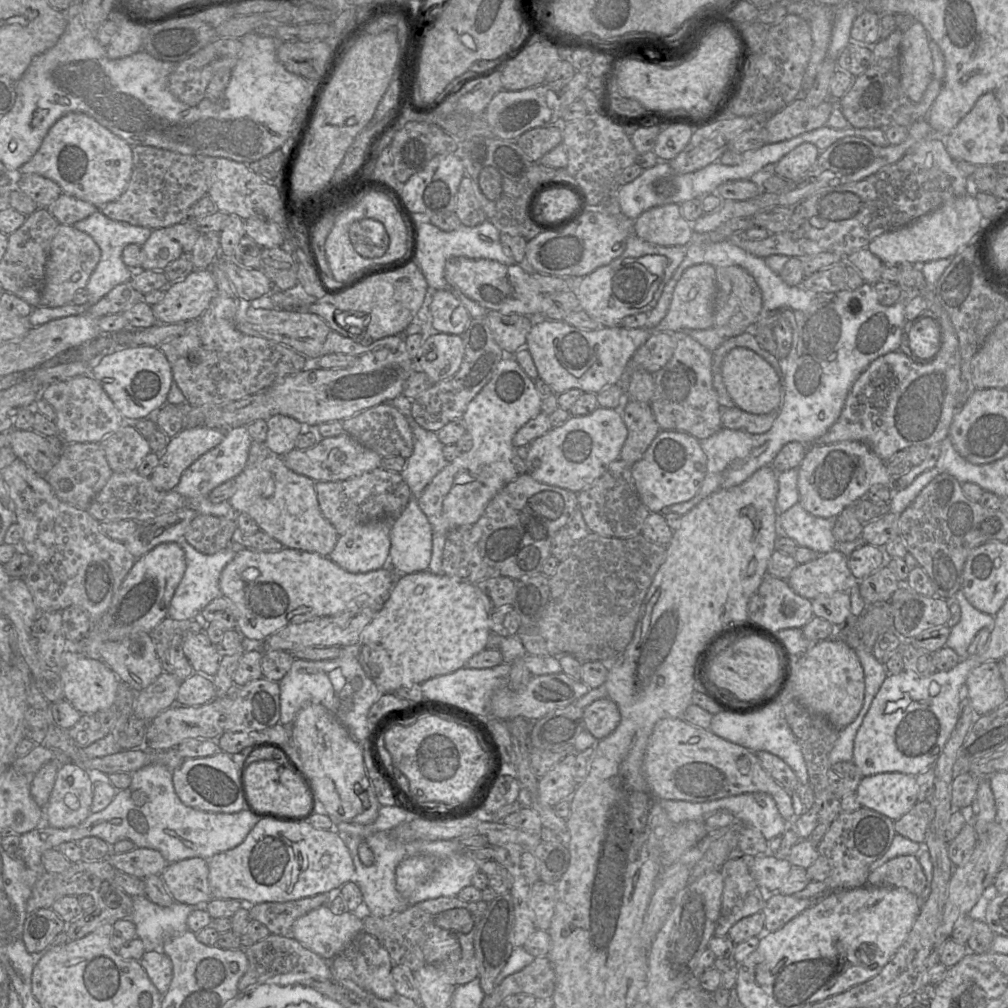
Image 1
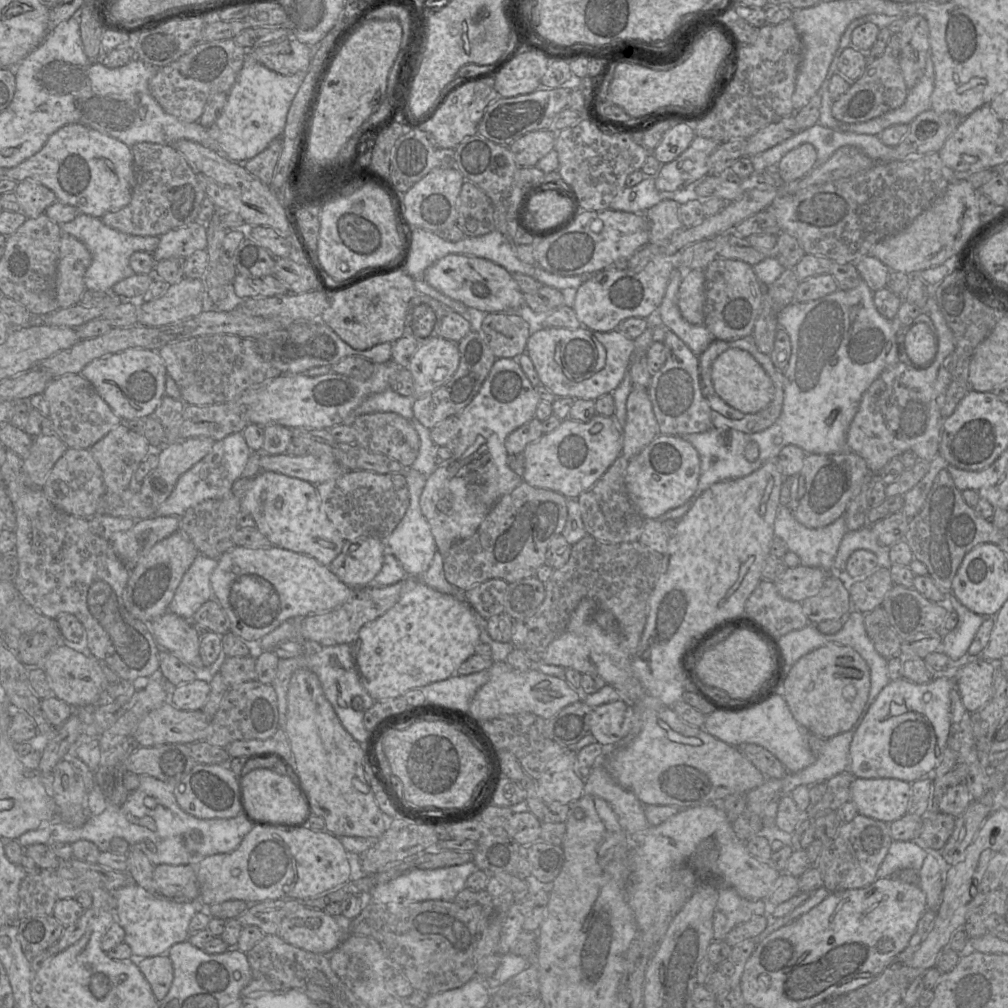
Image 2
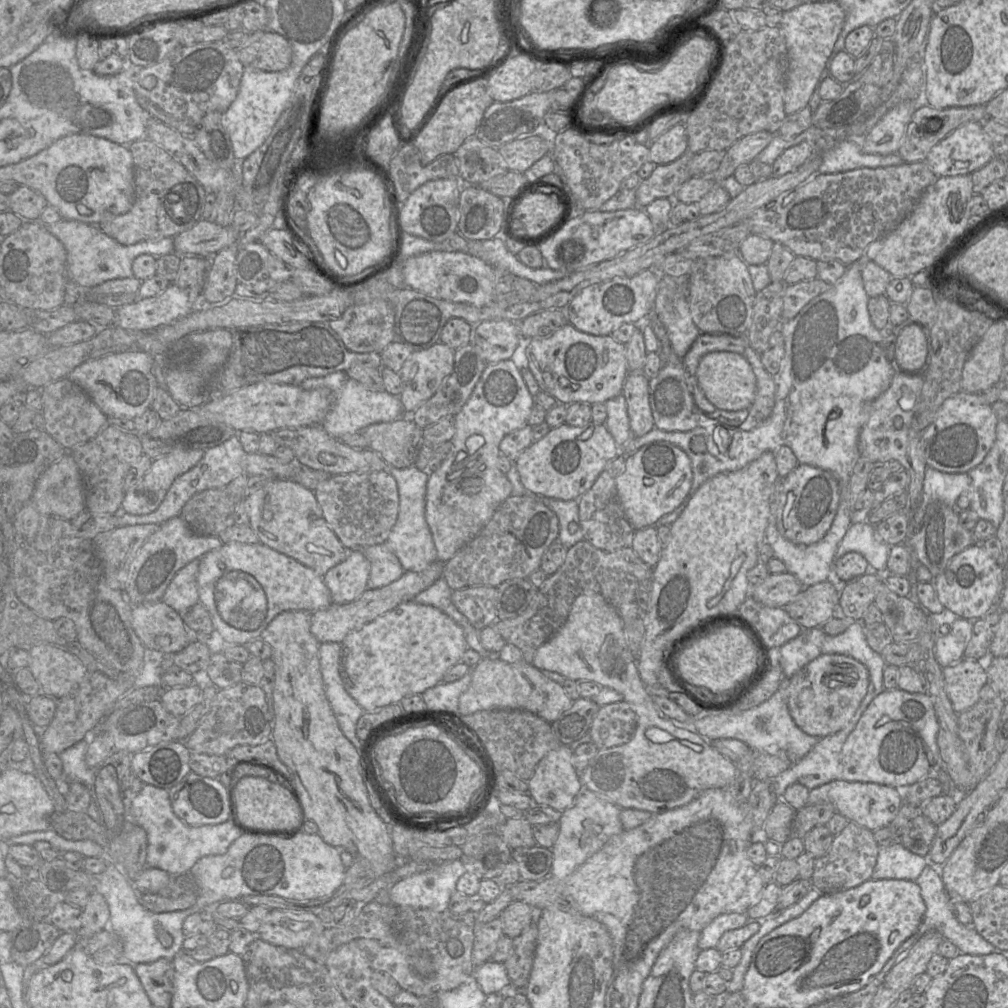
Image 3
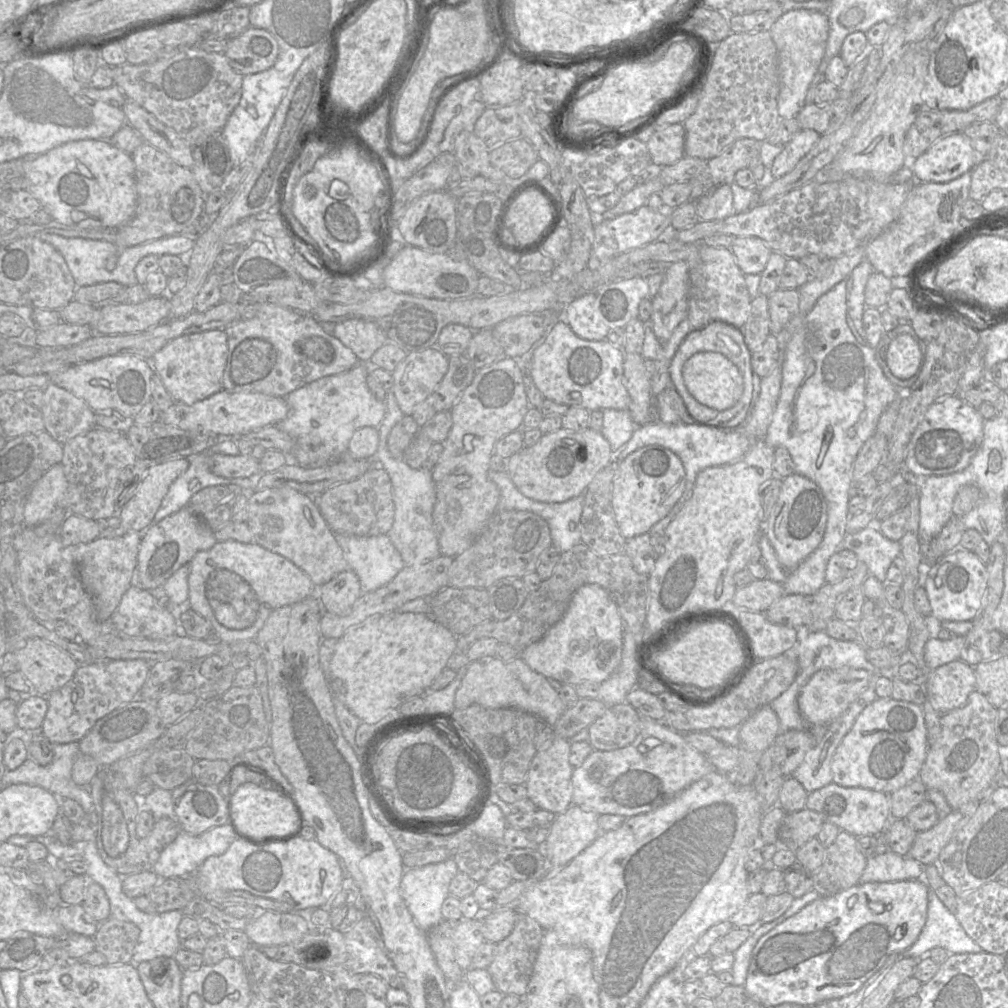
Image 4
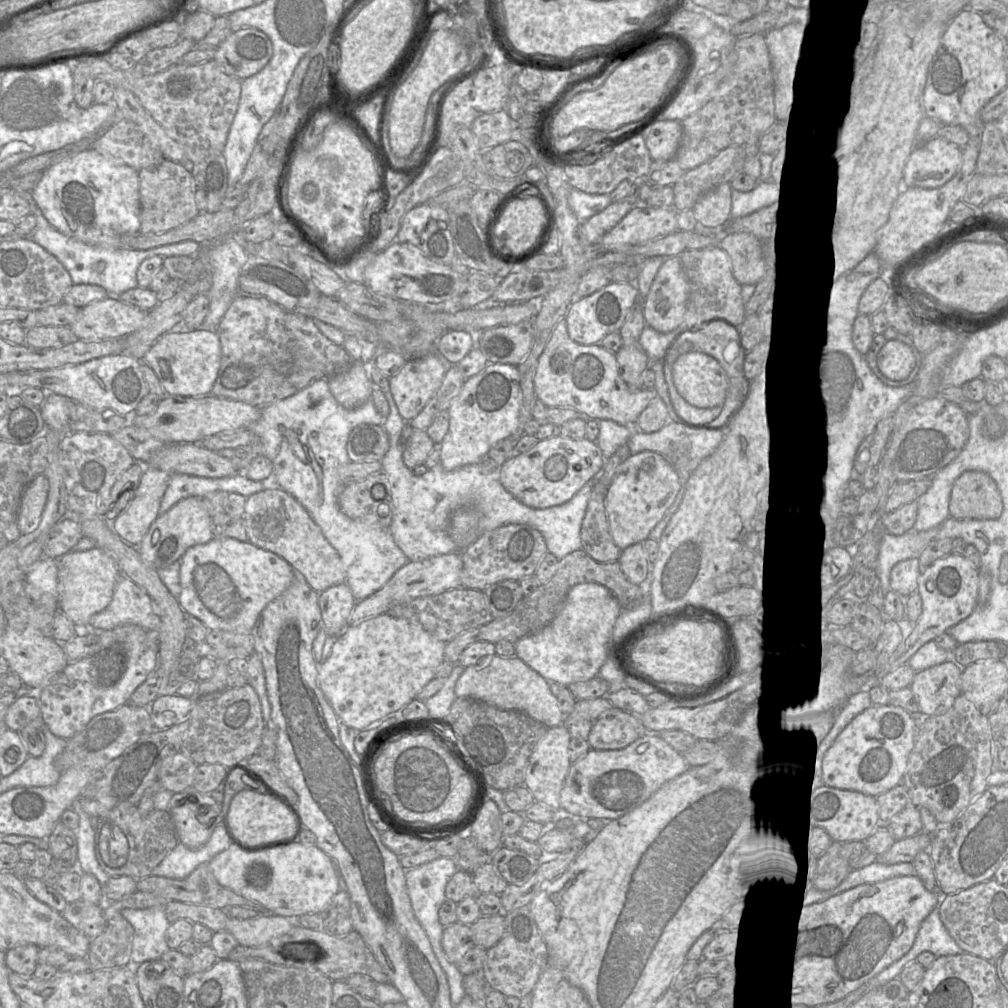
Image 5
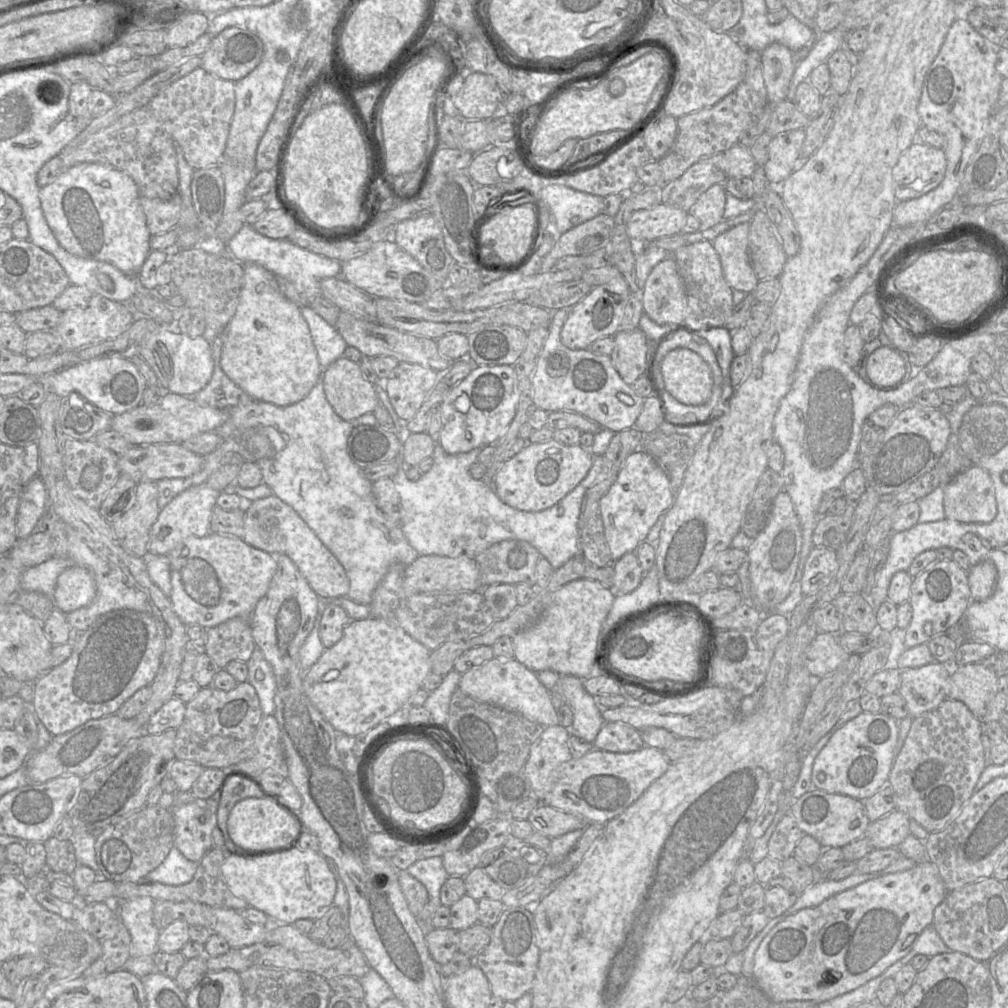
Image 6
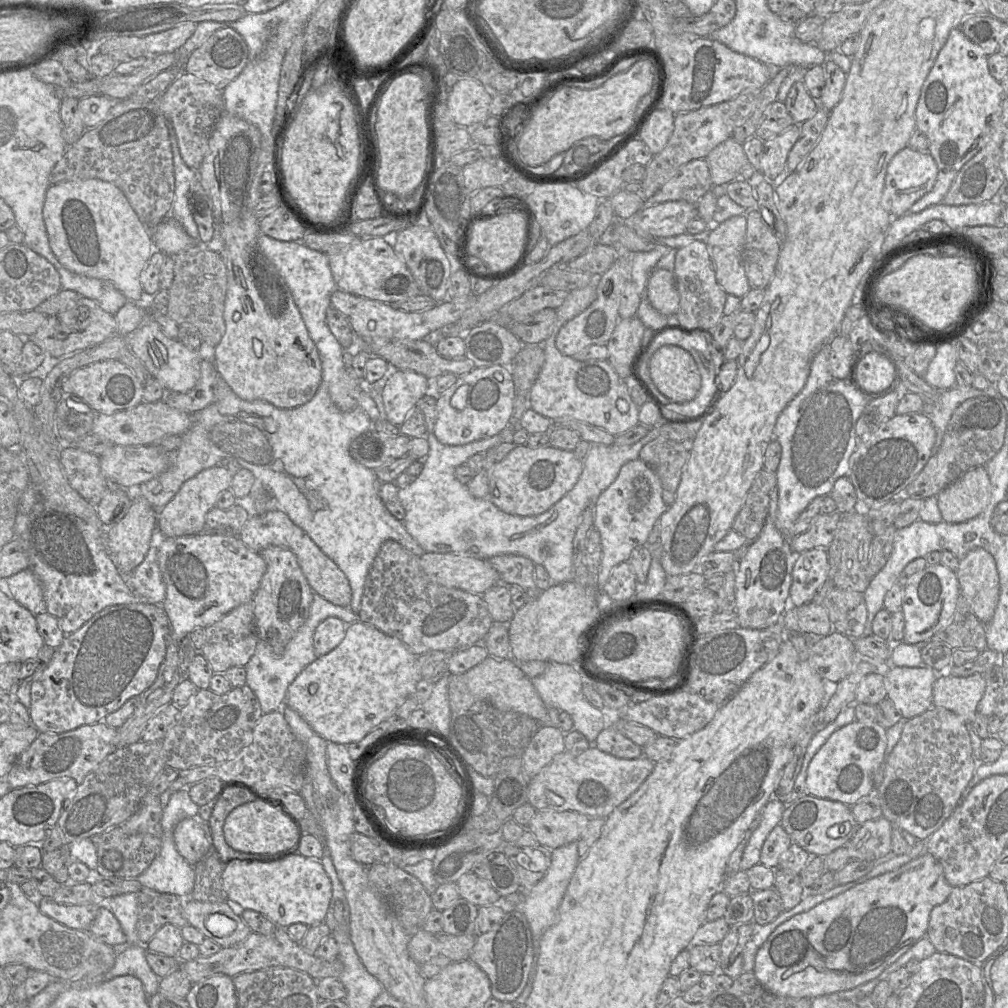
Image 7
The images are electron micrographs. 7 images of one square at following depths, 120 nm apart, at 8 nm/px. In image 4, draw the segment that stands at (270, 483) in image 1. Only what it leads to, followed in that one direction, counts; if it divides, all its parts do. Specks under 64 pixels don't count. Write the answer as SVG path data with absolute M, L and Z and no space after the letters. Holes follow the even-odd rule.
M290 487L267 488L249 493L247 525L253 542L277 553L304 571L315 587L349 569L343 551L321 514L316 500Z

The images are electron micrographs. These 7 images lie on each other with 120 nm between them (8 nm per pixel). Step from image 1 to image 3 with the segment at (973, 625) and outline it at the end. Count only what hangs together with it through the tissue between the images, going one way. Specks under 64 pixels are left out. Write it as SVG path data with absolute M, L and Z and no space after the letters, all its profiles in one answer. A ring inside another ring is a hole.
M955 617L950 633L946 636L936 637L934 656L942 668L964 659L964 651L971 639L972 630L972 621Z

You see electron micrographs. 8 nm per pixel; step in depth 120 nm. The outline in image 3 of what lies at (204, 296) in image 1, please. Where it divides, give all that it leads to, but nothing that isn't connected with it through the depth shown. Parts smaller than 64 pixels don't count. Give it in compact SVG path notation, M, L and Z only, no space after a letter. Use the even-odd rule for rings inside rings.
M170 284L158 296L123 305L115 309L115 326L124 329L149 331L169 325L190 314L195 306L189 301L187 289Z

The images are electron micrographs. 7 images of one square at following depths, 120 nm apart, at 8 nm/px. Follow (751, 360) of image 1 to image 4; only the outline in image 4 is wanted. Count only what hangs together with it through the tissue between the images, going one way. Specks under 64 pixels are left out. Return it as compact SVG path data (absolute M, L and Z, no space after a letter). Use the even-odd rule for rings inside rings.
M699 352L683 365L682 376L688 392L702 405L719 412L730 409L740 399L744 383L738 368L717 352Z

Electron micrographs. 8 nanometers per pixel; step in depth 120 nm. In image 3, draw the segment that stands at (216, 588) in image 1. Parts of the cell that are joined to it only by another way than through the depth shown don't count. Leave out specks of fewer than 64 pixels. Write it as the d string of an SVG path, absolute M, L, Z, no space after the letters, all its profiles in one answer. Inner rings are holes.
M195 559L180 569L161 599L181 615L199 602L197 586L199 563L200 560Z

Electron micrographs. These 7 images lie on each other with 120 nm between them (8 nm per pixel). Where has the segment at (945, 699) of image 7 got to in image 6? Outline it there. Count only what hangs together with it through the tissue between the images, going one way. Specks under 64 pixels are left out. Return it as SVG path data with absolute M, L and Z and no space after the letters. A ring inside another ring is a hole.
M979 662L959 666L950 675L947 699L962 701L982 719L997 691L998 675Z

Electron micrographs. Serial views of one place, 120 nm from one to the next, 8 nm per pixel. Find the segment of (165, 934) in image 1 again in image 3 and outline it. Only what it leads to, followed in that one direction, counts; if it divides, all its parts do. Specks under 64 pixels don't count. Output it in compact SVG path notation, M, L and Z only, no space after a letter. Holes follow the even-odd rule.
M106 858L106 869L96 876L96 892L104 896L107 901L110 918L109 929L118 937L122 946L122 959L127 962L152 963L160 958L172 960L183 951L184 932L182 925L191 914L201 911L195 906L186 910L154 913L144 908L139 901L139 893L122 869ZM164 929L173 937L173 944L165 948L160 943L157 932Z

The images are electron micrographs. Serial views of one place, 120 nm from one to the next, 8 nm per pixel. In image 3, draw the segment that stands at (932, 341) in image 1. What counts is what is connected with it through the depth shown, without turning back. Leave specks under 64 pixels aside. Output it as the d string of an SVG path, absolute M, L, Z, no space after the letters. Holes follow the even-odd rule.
M912 323L912 324L911 324L911 325L909 325L909 326L907 326L907 327L906 327L906 328L904 328L904 329L903 329L903 330L902 330L902 331L900 331L900 332L899 332L899 333L898 333L898 334L897 334L897 338L896 338L896 344L895 344L895 351L894 351L894 359L893 359L893 360L892 360L892 361L890 361L890 360L889 360L889 359L888 359L888 357L887 357L887 351L888 351L888 348L887 348L887 347L885 347L885 356L886 356L886 358L887 358L887 360L888 360L888 361L889 361L889 363L890 363L890 365L891 365L891 366L892 366L892 368L893 368L893 370L894 370L894 372L895 372L895 373L901 373L901 374L907 374L907 375L917 375L917 374L922 374L922 372L923 372L923 370L924 370L924 369L925 369L925 368L926 368L926 367L925 367L925 366L926 366L926 364L927 364L927 355L928 355L928 344L927 344L927 339L926 339L926 336L925 336L925 333L924 333L924 331L923 331L923 327L922 327L922 326L921 326L921 325L918 325L918 324L915 324L915 323Z

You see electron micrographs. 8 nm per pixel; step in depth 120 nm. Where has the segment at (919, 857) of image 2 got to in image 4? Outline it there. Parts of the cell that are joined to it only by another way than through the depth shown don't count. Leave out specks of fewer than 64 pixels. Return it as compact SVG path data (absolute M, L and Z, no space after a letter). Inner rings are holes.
M887 851L871 855L859 879L859 883L897 882L923 879L924 865L908 855Z

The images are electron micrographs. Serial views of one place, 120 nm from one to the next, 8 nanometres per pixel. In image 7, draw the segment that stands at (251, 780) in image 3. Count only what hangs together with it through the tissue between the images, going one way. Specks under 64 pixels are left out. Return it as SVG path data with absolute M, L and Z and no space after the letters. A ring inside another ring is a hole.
M255 799L233 809L225 820L223 830L227 844L244 853L274 855L291 847L296 840L292 822L278 809Z

